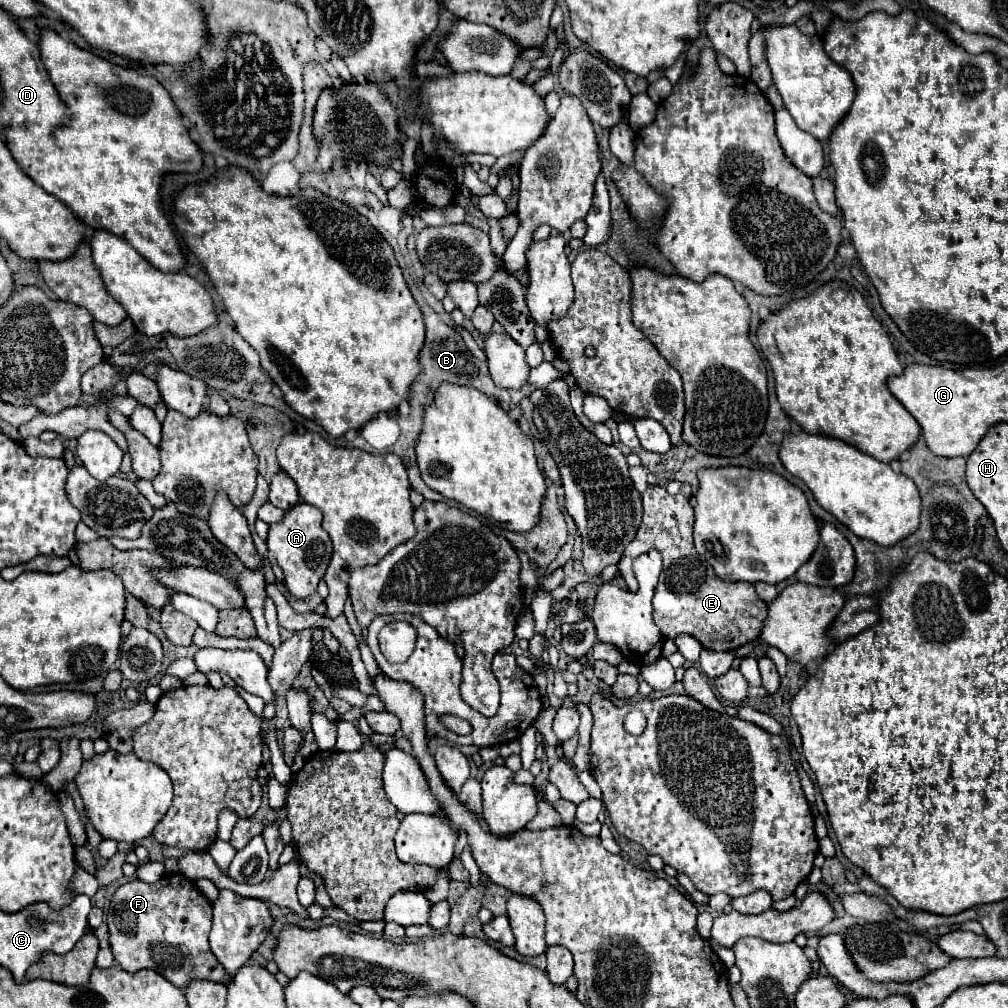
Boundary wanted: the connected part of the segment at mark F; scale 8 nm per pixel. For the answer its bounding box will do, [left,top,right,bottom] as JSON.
[107,873,231,989]

